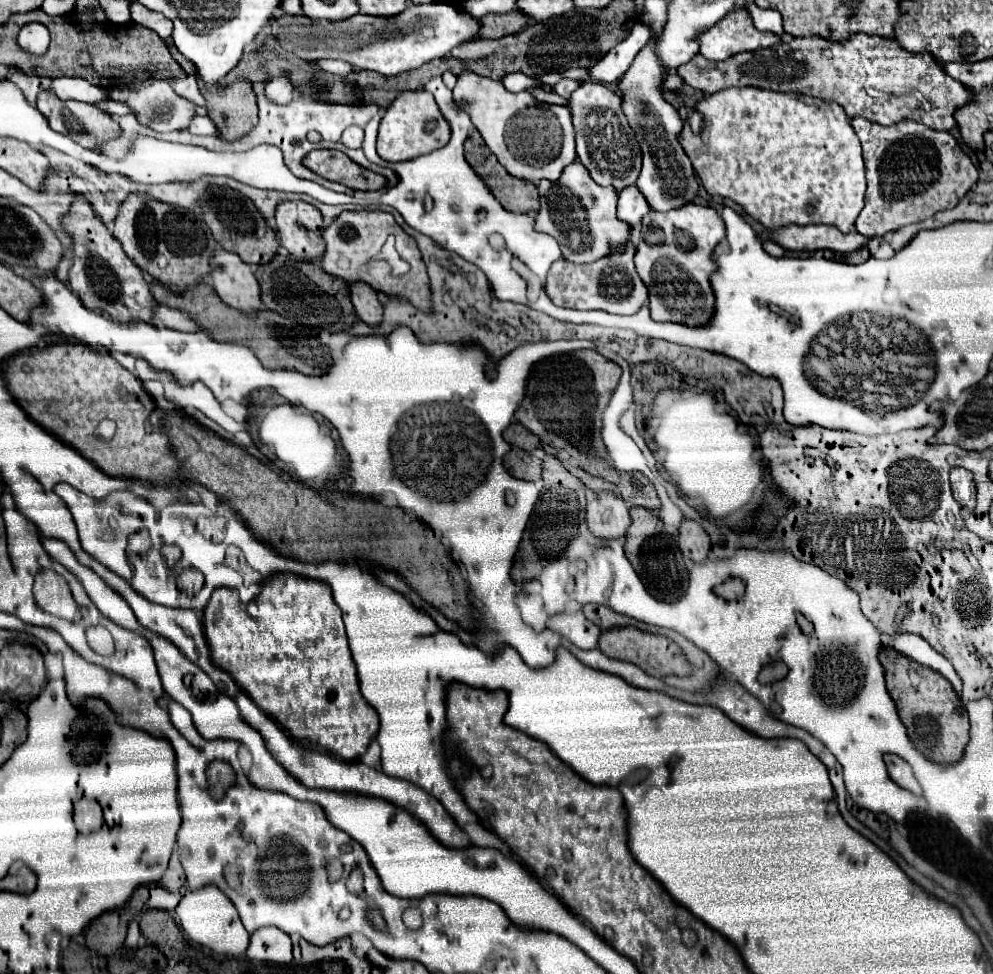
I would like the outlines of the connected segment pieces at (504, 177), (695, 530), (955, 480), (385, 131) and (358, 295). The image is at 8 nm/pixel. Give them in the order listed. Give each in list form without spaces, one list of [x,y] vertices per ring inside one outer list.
[[[477,130],[471,132],[471,136],[465,142],[465,158],[473,166],[473,170],[487,182],[495,198],[511,212],[529,212],[537,210],[537,188],[531,182],[513,178],[495,158],[495,154],[489,152],[485,146],[481,134]]]
[[[683,518],[681,526],[679,526],[677,542],[679,542],[679,550],[693,562],[703,562],[711,548],[709,534],[703,530],[703,526],[699,526],[699,522],[687,520],[687,518]]]
[[[953,468],[951,470],[951,490],[955,500],[963,506],[973,510],[975,508],[975,482],[973,482],[973,474],[969,474],[969,470],[965,468]]]
[[[407,90],[401,92],[387,108],[377,136],[377,154],[387,162],[411,160],[443,148],[451,138],[451,126],[441,114],[435,98],[427,90]]]
[[[351,282],[349,290],[351,290],[351,302],[355,306],[357,316],[371,326],[379,324],[383,316],[383,306],[377,298],[377,292],[365,282]]]

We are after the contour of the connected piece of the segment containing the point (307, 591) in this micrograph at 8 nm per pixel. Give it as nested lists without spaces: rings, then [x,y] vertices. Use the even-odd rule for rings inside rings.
[[[277,572],[273,576],[269,576],[265,582],[263,582],[263,590],[259,594],[259,602],[267,602],[267,622],[265,626],[261,624],[261,620],[253,618],[247,610],[247,604],[243,602],[241,606],[241,600],[239,600],[239,594],[237,590],[231,590],[231,588],[215,588],[213,594],[211,594],[211,600],[207,602],[205,610],[203,610],[203,630],[205,630],[205,640],[209,642],[209,650],[211,650],[211,658],[213,658],[213,664],[225,672],[231,674],[231,678],[237,682],[237,686],[241,686],[241,690],[245,690],[249,694],[249,698],[253,698],[253,702],[257,702],[257,706],[261,710],[265,710],[265,714],[273,716],[285,730],[289,730],[295,738],[307,738],[319,746],[323,746],[325,750],[329,750],[331,754],[337,754],[339,758],[343,760],[355,760],[359,758],[369,742],[375,738],[377,730],[379,730],[379,716],[377,712],[373,710],[373,706],[369,706],[365,702],[365,698],[361,696],[359,692],[359,678],[357,678],[357,668],[355,668],[355,662],[353,662],[353,656],[351,656],[351,650],[347,646],[347,636],[345,636],[345,628],[343,628],[343,620],[341,620],[341,608],[333,602],[333,594],[329,590],[329,586],[321,580],[313,580],[313,578],[307,578],[307,576],[297,576],[297,574],[291,574],[291,572]]]

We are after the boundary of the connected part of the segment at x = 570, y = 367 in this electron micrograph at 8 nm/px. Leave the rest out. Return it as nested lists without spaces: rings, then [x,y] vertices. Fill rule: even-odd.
[[[577,350],[571,354],[559,354],[551,356],[549,360],[541,360],[531,370],[525,398],[517,408],[515,420],[557,450],[573,446],[579,452],[593,454],[593,458],[597,458],[599,462],[599,476],[607,482],[617,484],[617,470],[613,468],[607,450],[601,444],[599,430],[601,412],[605,410],[611,392],[619,382],[619,376],[621,368],[595,350]]]

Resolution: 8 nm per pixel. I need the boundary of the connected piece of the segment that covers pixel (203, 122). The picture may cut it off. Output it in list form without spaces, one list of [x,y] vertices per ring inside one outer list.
[[[195,116],[189,124],[189,132],[193,134],[217,134],[217,128],[213,126],[209,116]]]

